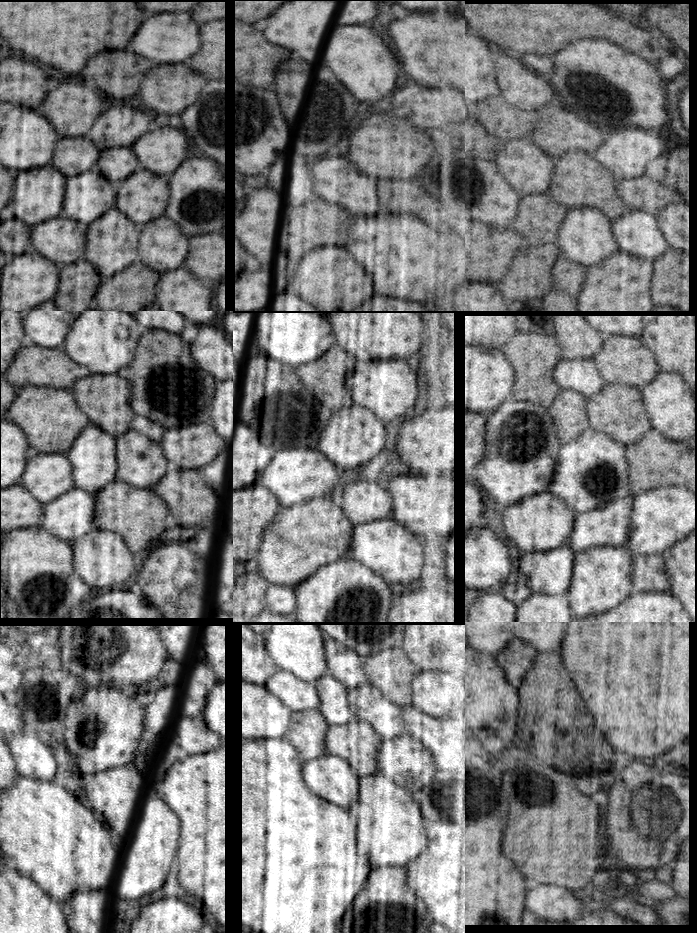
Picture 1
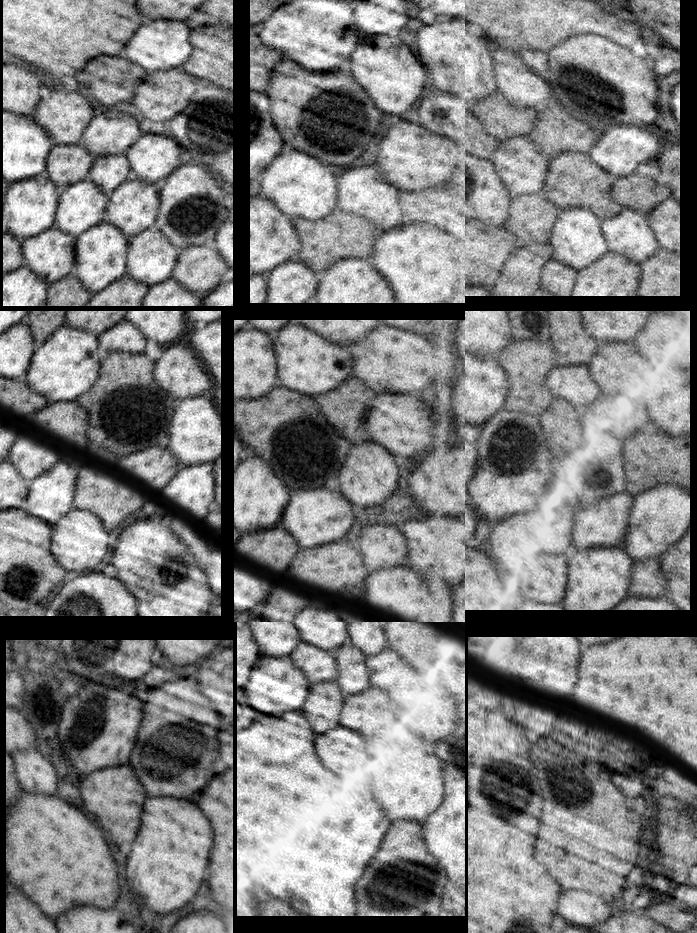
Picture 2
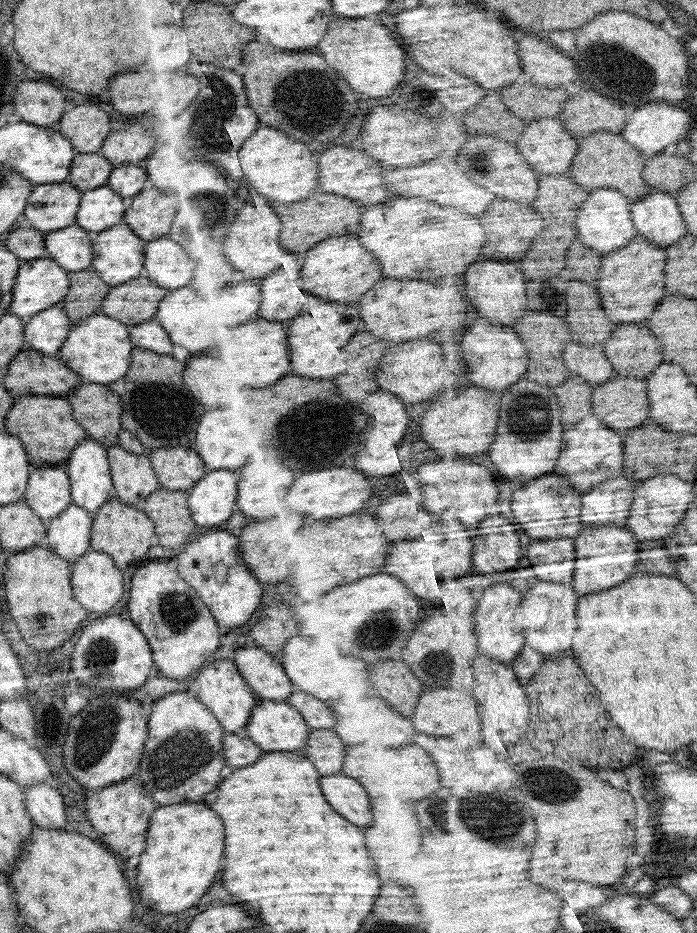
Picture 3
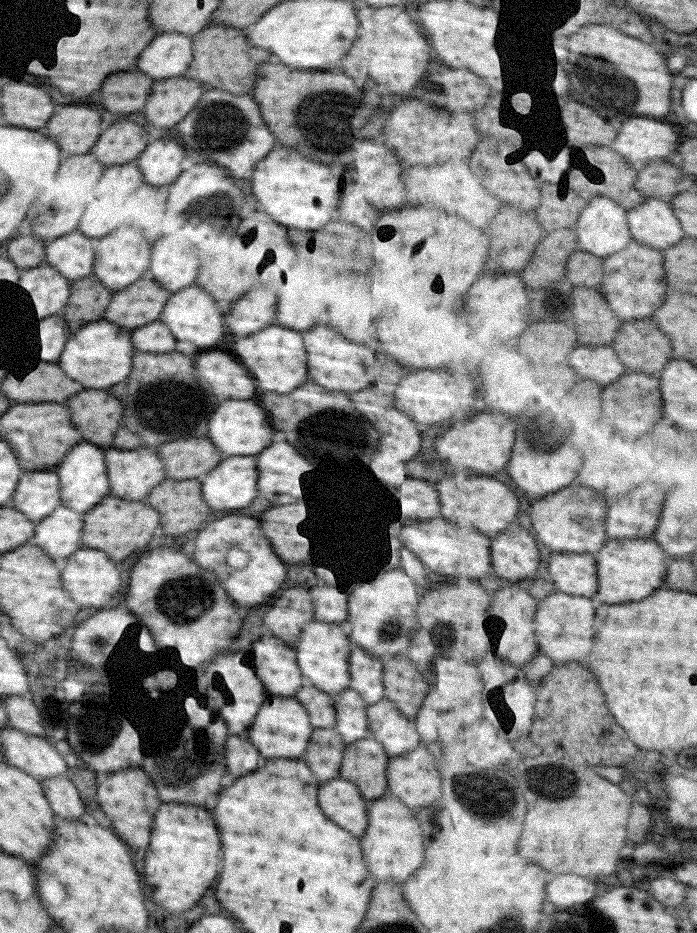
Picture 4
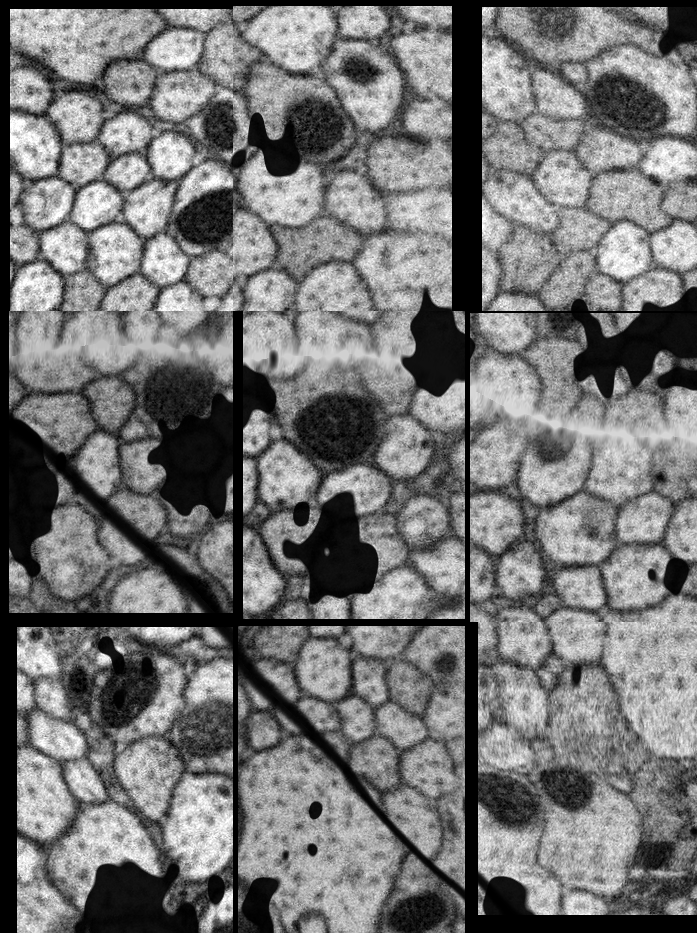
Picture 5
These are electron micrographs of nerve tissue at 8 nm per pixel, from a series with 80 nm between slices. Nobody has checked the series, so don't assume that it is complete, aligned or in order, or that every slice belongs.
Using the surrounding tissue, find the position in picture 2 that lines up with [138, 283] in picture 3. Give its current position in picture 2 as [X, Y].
[125, 284]

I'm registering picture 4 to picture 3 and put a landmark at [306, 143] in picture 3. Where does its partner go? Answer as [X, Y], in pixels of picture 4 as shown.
[322, 165]

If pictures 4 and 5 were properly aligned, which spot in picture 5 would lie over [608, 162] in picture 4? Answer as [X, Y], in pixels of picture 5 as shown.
[628, 182]

